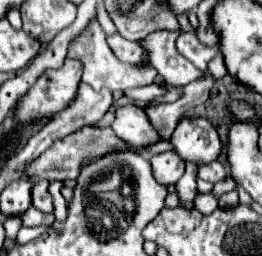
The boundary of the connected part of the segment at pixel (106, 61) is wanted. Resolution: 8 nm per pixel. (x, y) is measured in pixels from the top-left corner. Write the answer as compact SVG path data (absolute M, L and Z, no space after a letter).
M96 19L90 21L90 25L84 29L84 33L80 33L76 39L72 39L72 45L68 47L68 59L78 59L84 65L82 81L94 89L108 87L110 91L126 91L130 87L150 85L156 77L156 69L150 65L148 67L134 67L134 65L124 65L122 61L118 61L116 55L110 51L108 43L106 43L106 33L102 31L102 27L98 25Z

